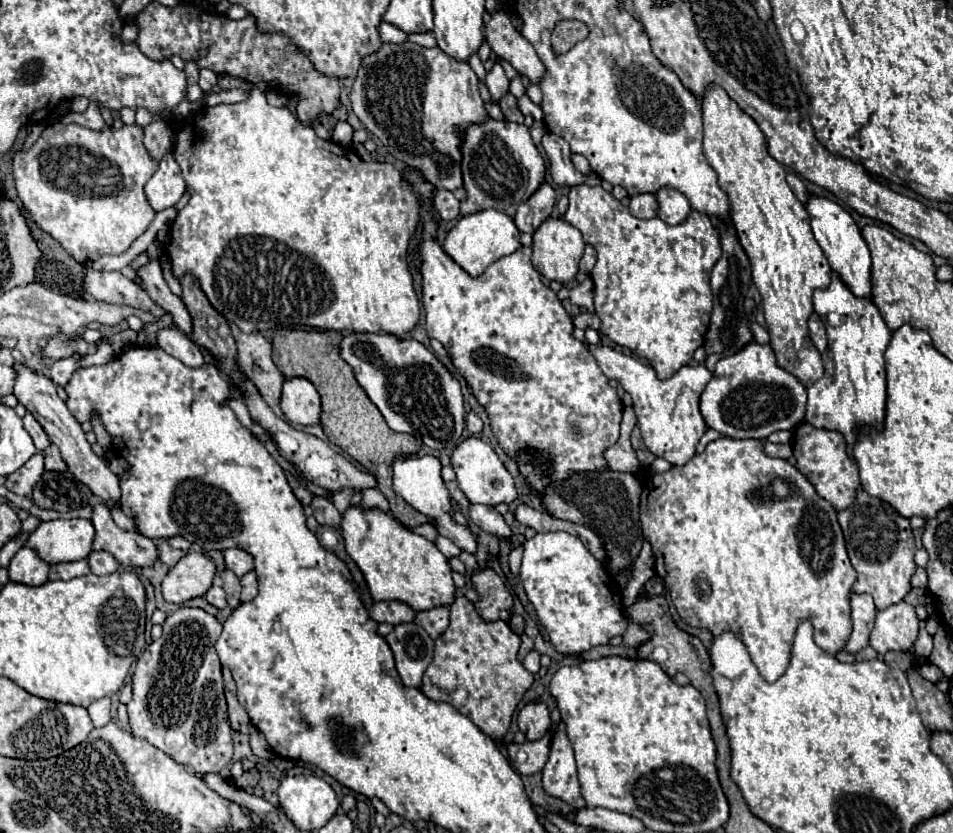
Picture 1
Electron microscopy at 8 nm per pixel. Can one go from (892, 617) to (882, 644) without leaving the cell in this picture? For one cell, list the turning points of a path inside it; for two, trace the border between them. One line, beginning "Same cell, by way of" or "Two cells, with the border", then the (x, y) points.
Same cell, by way of (882, 627)

